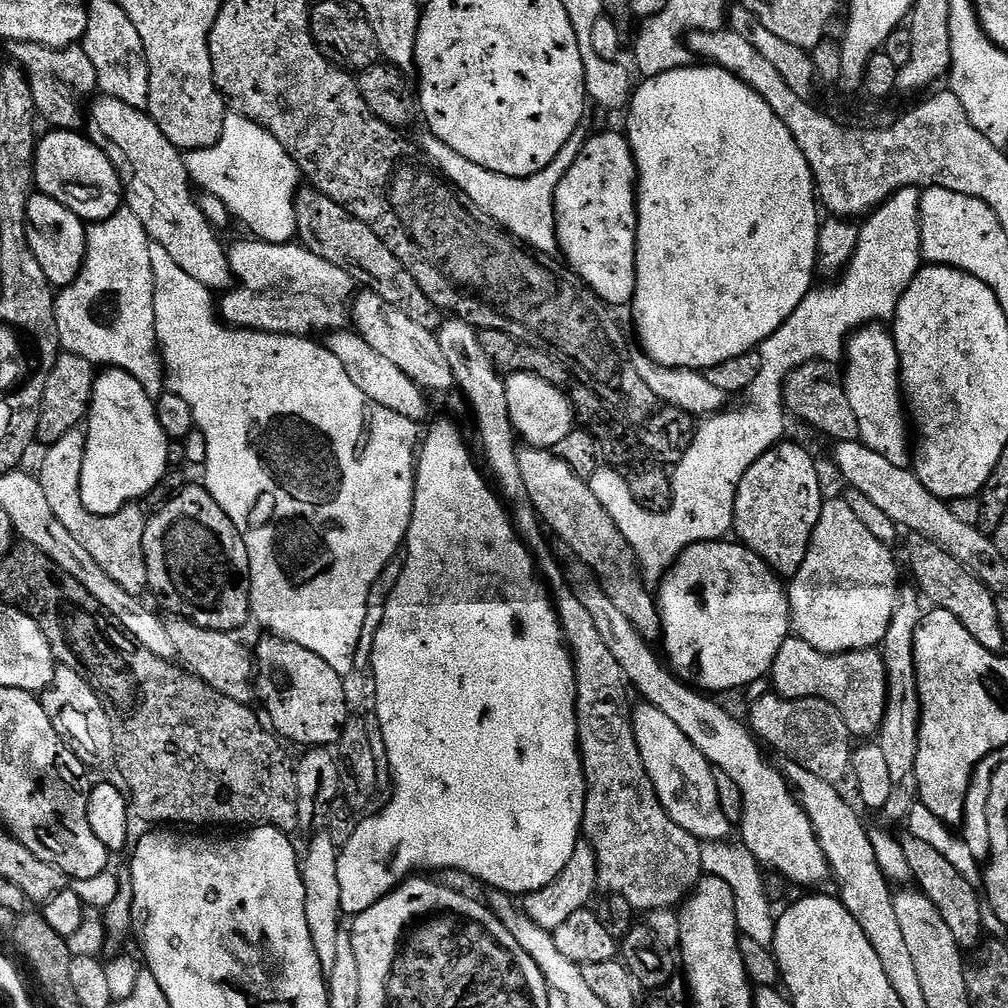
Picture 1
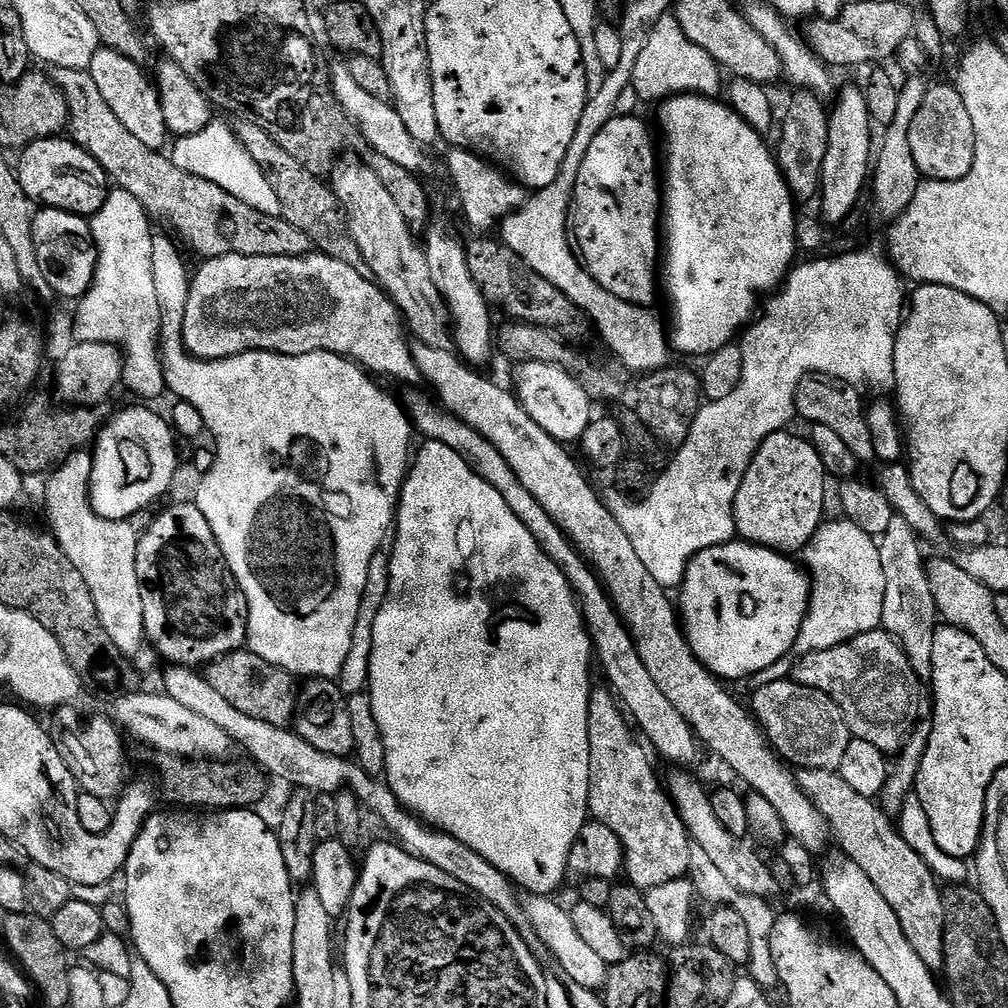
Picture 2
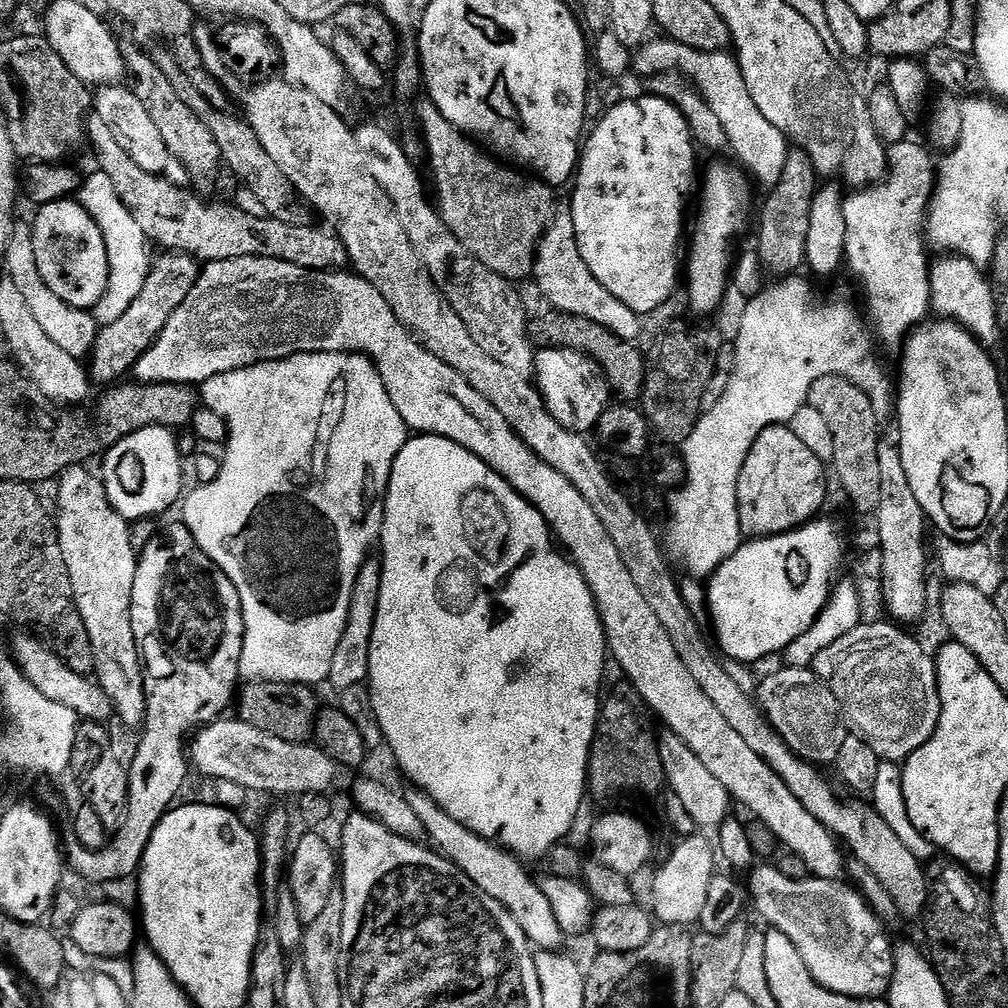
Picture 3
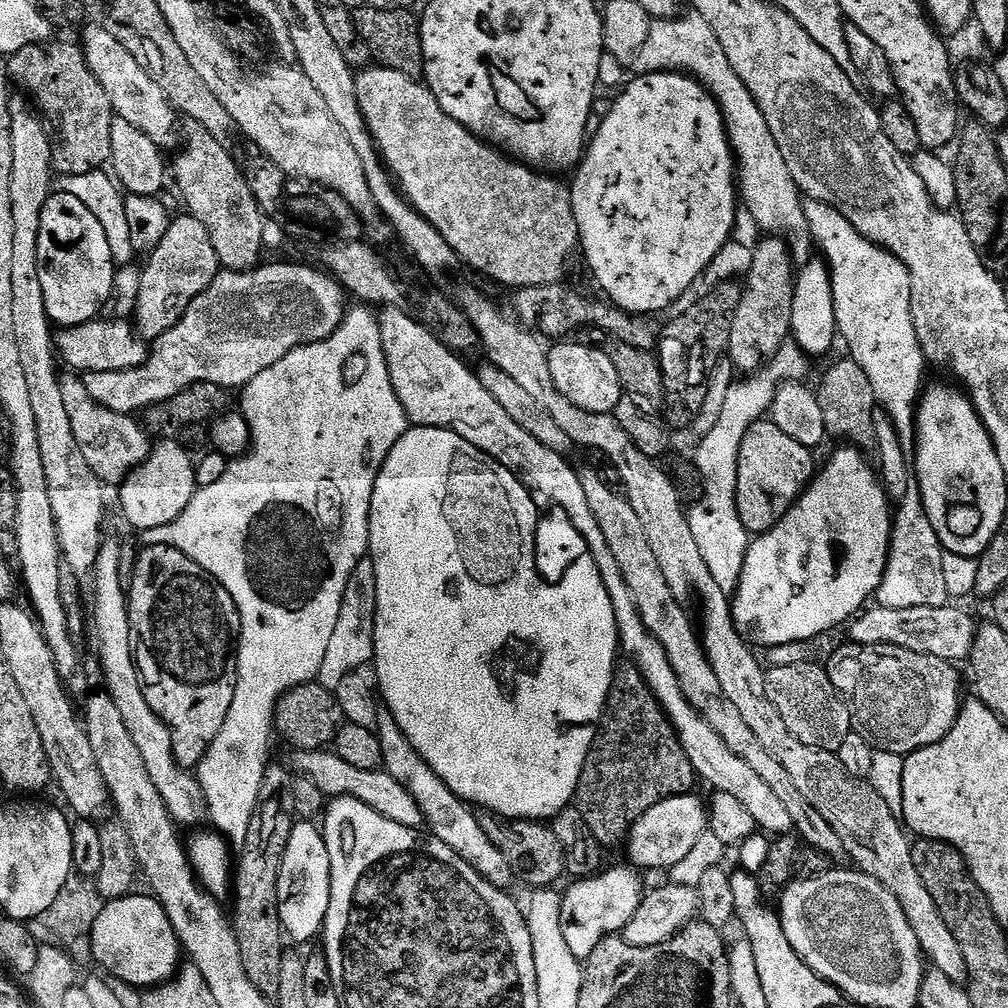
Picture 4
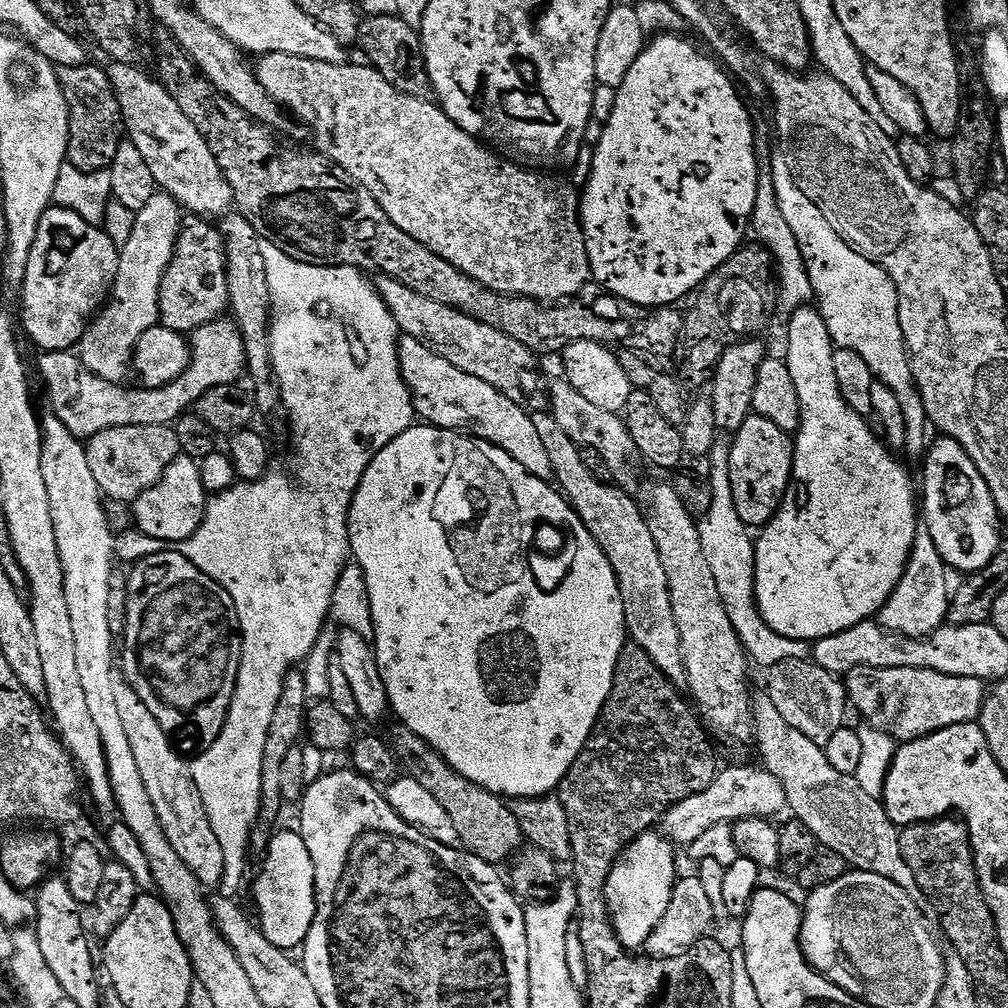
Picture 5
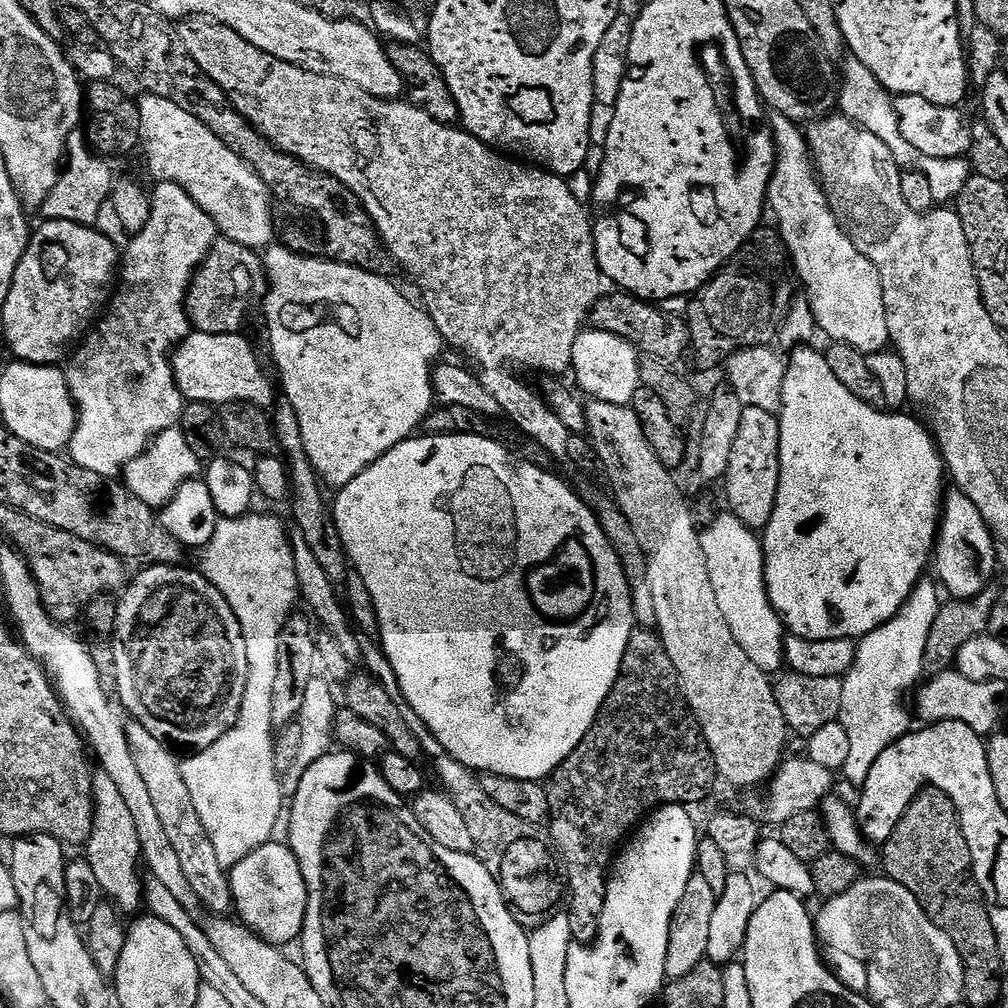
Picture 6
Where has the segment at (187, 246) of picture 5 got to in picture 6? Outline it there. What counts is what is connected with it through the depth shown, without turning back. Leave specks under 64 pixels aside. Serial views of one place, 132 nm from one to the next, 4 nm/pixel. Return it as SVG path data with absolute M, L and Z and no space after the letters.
M217 239L208 251L208 257L197 268L188 288L184 309L188 311L189 325L206 334L234 334L243 329L252 304L259 305L268 294L268 274L257 249L247 248L233 240Z

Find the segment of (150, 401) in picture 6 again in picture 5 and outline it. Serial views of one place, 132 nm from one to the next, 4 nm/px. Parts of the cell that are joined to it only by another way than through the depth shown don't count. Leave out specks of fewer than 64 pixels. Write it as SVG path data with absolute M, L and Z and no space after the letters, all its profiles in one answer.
M158 190L154 194L154 198L150 198L150 202L146 202L146 206L142 206L142 210L135 213L133 220L136 221L133 222L124 244L122 240L122 247L119 249L118 274L112 287L112 294L95 319L89 323L87 330L84 331L84 337L80 339L78 345L78 355L80 361L86 366L86 370L90 370L106 382L118 385L123 385L127 381L124 379L127 378L128 372L130 376L132 357L136 354L136 347L142 334L146 334L146 330L160 324L160 287L162 278L176 253L176 243L182 227L182 209L173 196L169 196L163 190Z

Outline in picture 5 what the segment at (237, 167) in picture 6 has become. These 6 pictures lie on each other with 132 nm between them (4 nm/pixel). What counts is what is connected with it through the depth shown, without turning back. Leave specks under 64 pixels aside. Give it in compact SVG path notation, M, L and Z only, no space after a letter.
M128 62L113 63L107 73L116 91L120 113L124 115L127 139L138 146L142 158L146 158L146 166L150 166L150 174L154 174L157 189L173 196L181 209L188 211L189 208L192 211L189 213L197 217L223 217L233 207L232 191L214 154L210 154L210 146L206 146L206 138L202 138L198 126L178 110L178 102L170 98L159 80L130 65Z

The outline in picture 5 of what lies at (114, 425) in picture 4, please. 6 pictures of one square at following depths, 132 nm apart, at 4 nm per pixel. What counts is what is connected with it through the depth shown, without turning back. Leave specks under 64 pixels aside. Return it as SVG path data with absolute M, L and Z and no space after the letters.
M166 424L162 426L118 426L110 430L102 430L87 440L86 447L90 471L94 473L94 482L98 482L101 493L109 501L121 500L125 506L131 505L139 496L146 494L146 490L153 488L162 478L166 466L170 466L170 462L174 462L174 458L181 455L175 427Z

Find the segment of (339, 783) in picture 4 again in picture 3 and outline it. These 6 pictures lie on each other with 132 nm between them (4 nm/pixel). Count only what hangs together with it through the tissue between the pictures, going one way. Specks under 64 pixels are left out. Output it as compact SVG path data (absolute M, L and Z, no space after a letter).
M228 719L206 724L191 737L190 760L195 771L197 768L216 780L229 780L229 785L249 787L276 796L299 798L307 792L331 793L342 768L315 743L282 742L282 738L274 738L274 734L266 734L242 719Z

